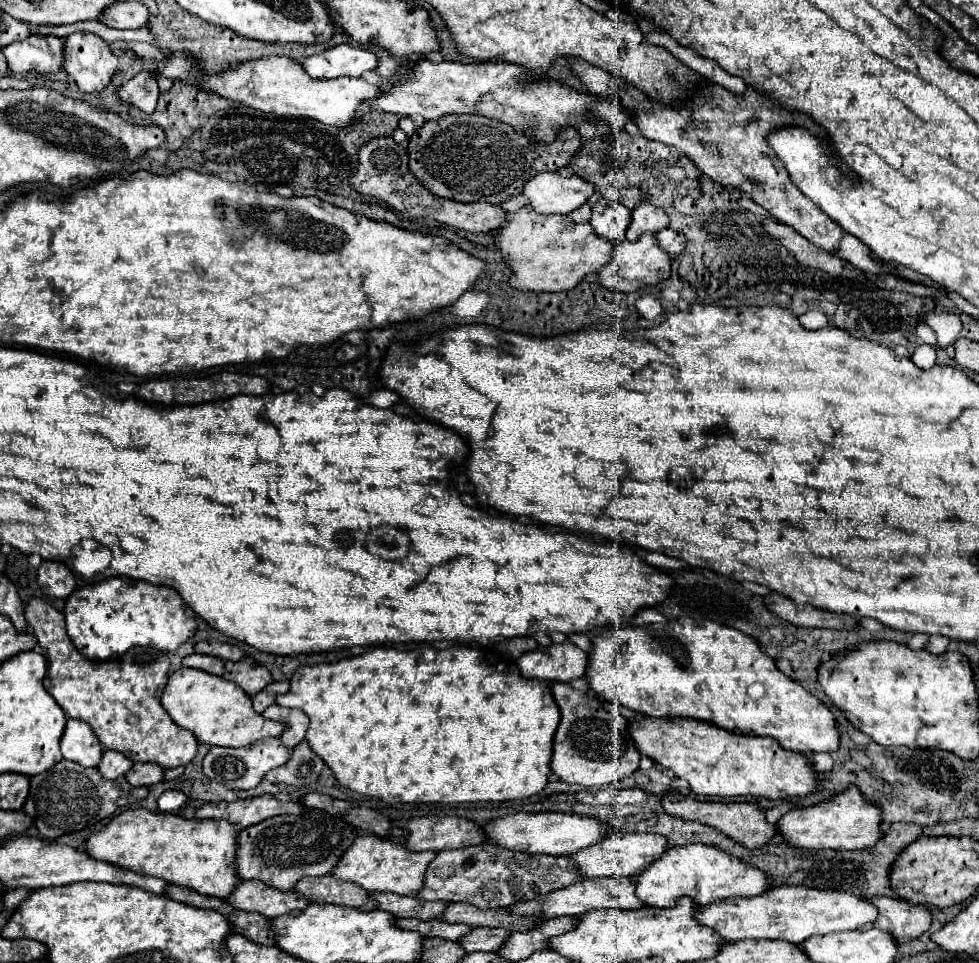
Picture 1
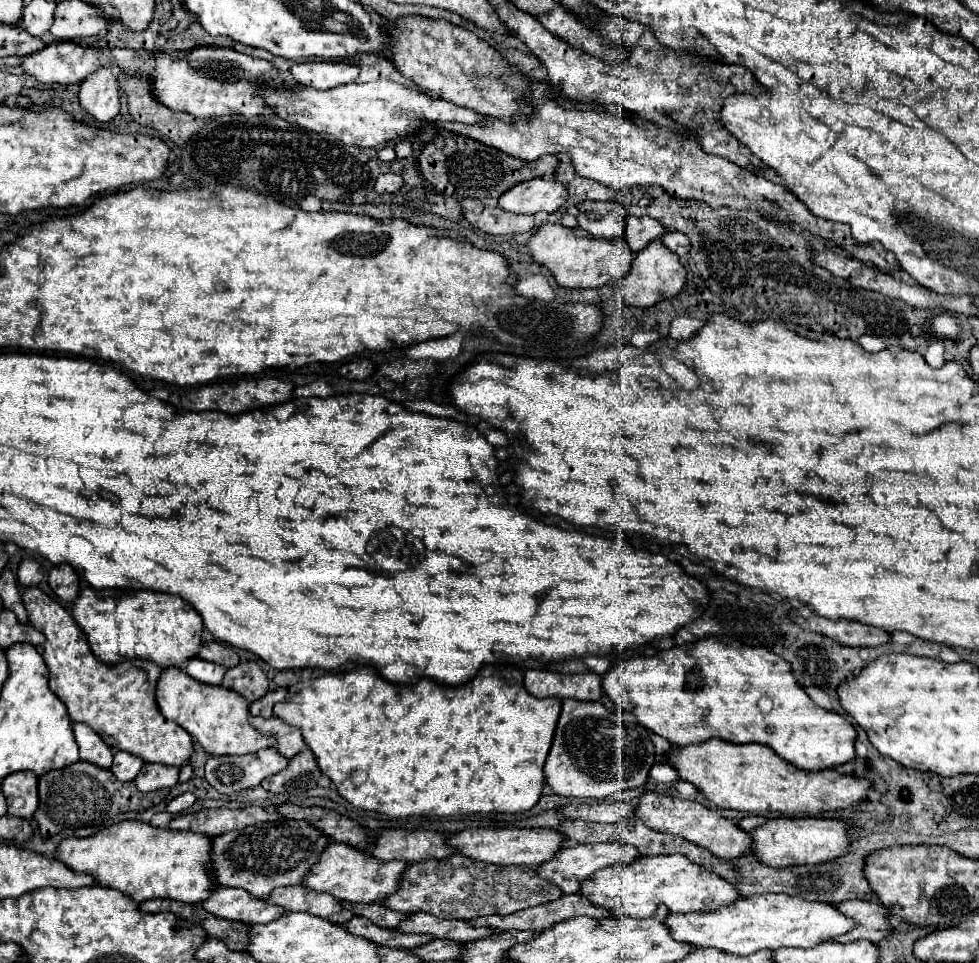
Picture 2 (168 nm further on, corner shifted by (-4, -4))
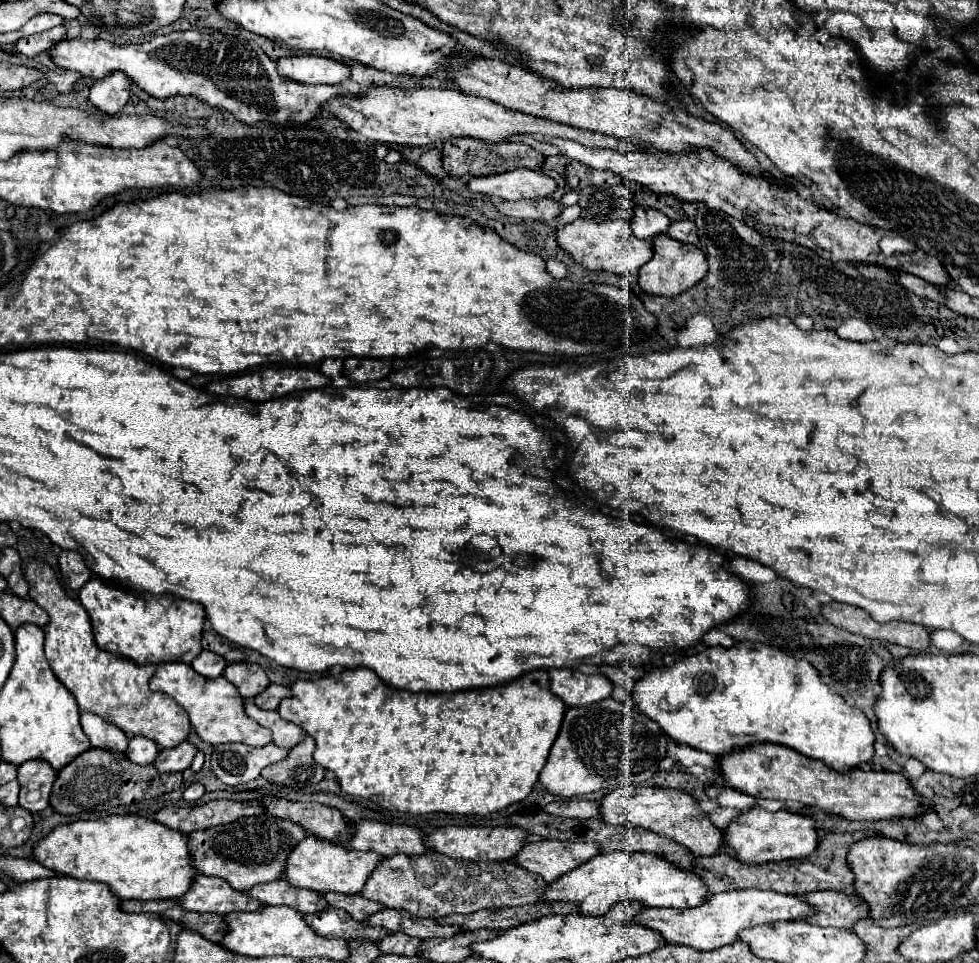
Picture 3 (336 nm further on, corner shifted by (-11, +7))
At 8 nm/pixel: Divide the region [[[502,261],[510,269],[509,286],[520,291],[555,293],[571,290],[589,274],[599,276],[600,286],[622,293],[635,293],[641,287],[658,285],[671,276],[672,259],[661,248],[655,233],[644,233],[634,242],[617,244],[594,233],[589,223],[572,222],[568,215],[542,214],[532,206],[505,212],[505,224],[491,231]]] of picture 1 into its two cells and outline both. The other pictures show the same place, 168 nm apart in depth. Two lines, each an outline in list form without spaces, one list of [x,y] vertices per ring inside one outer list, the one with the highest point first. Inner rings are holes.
[[[532,206],[505,212],[505,224],[491,231],[502,261],[510,269],[509,286],[520,291],[555,293],[571,290],[589,274],[597,274],[613,256],[615,243],[594,233],[589,223],[572,222],[568,215],[542,214]]]
[[[644,233],[634,242],[625,239],[613,249],[611,260],[598,271],[600,286],[622,293],[635,293],[641,287],[658,285],[671,276],[672,259],[661,248],[655,233]]]

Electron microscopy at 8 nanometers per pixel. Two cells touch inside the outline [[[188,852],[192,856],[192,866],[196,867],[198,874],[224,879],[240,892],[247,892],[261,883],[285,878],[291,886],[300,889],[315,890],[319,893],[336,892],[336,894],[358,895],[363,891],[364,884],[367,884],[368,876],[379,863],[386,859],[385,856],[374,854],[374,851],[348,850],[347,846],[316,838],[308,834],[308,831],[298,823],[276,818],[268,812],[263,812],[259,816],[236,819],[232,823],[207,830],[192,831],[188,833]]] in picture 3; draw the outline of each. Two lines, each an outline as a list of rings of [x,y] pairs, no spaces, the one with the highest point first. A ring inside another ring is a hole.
[[[263,812],[259,816],[243,817],[222,826],[188,833],[188,852],[192,856],[192,866],[196,867],[198,874],[224,879],[236,891],[247,892],[255,885],[284,878],[284,862],[288,854],[305,837],[308,837],[308,831],[298,823],[276,818],[271,813]]]
[[[308,834],[308,837],[303,838],[288,854],[284,862],[284,878],[291,886],[300,889],[358,895],[363,891],[364,884],[367,884],[368,876],[384,859],[385,856],[374,854],[374,851],[348,850],[347,846]]]

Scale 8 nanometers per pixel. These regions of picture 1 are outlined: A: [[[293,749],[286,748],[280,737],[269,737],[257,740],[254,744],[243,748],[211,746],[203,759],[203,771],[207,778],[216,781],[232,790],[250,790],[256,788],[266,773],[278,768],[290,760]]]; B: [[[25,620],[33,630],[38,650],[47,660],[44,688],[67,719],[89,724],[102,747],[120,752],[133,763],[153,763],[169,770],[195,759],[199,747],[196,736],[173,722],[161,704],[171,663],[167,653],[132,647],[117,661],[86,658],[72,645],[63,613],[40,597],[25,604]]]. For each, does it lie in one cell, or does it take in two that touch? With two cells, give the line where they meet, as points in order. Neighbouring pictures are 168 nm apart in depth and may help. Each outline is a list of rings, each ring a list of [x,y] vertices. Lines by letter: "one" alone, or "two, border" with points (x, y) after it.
A: one
B: one

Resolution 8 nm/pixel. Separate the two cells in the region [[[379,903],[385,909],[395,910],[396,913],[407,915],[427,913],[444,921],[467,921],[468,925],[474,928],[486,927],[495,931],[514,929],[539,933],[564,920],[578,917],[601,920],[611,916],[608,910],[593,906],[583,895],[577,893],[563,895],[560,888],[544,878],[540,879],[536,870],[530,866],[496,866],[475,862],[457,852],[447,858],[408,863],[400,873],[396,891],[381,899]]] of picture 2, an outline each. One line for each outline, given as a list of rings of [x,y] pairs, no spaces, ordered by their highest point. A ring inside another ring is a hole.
[[[456,852],[447,858],[408,863],[400,873],[396,891],[379,903],[396,913],[427,913],[444,921],[467,921],[491,915],[507,916],[554,902],[562,895],[560,888],[540,879],[530,866],[496,866],[475,862]]]
[[[574,893],[562,895],[561,898],[548,904],[519,910],[507,916],[491,915],[467,920],[474,928],[489,928],[495,931],[531,931],[543,932],[548,927],[578,917],[601,920],[611,916],[608,910],[593,906],[585,896]]]

